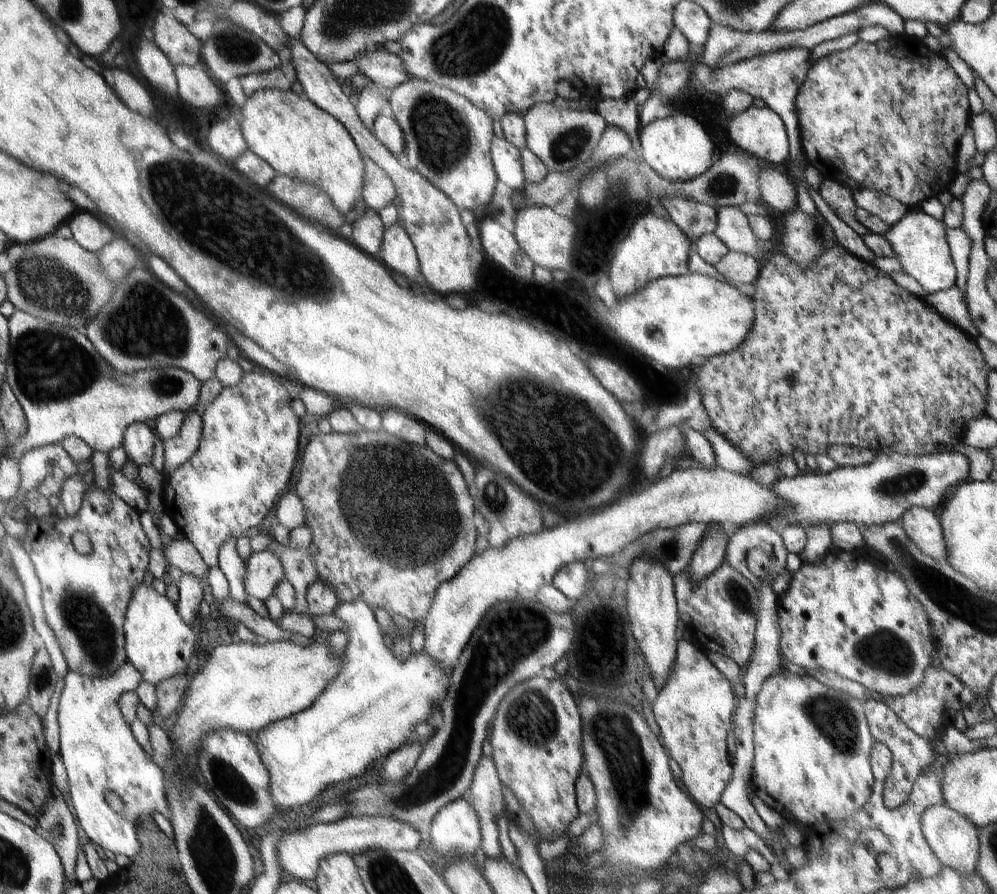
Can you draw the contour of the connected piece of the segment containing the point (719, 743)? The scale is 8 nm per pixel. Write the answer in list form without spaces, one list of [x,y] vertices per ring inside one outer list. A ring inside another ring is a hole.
[[[681,638],[668,680],[659,688],[652,710],[664,742],[664,749],[682,769],[682,782],[697,805],[712,809],[720,802],[733,776],[727,738],[736,712],[730,682],[697,644]]]

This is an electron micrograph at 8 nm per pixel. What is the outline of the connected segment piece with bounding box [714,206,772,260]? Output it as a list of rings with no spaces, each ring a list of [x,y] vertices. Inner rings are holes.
[[[721,206],[717,210],[717,226],[715,236],[722,240],[729,251],[748,254],[757,260],[764,260],[772,252],[760,250],[755,235],[748,224],[746,214],[738,207]]]

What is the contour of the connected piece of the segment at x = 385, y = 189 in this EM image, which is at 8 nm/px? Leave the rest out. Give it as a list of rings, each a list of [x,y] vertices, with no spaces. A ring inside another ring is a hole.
[[[361,154],[364,164],[364,188],[362,188],[362,199],[367,207],[379,212],[380,209],[393,204],[396,198],[396,188],[388,174],[379,168],[368,156]]]

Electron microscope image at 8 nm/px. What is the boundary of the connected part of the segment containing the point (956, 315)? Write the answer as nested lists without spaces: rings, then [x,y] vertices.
[[[956,284],[948,288],[948,290],[927,295],[925,299],[922,299],[922,302],[926,302],[930,308],[934,308],[950,324],[960,328],[970,340],[978,340],[980,335],[970,318],[966,296],[964,296]]]

